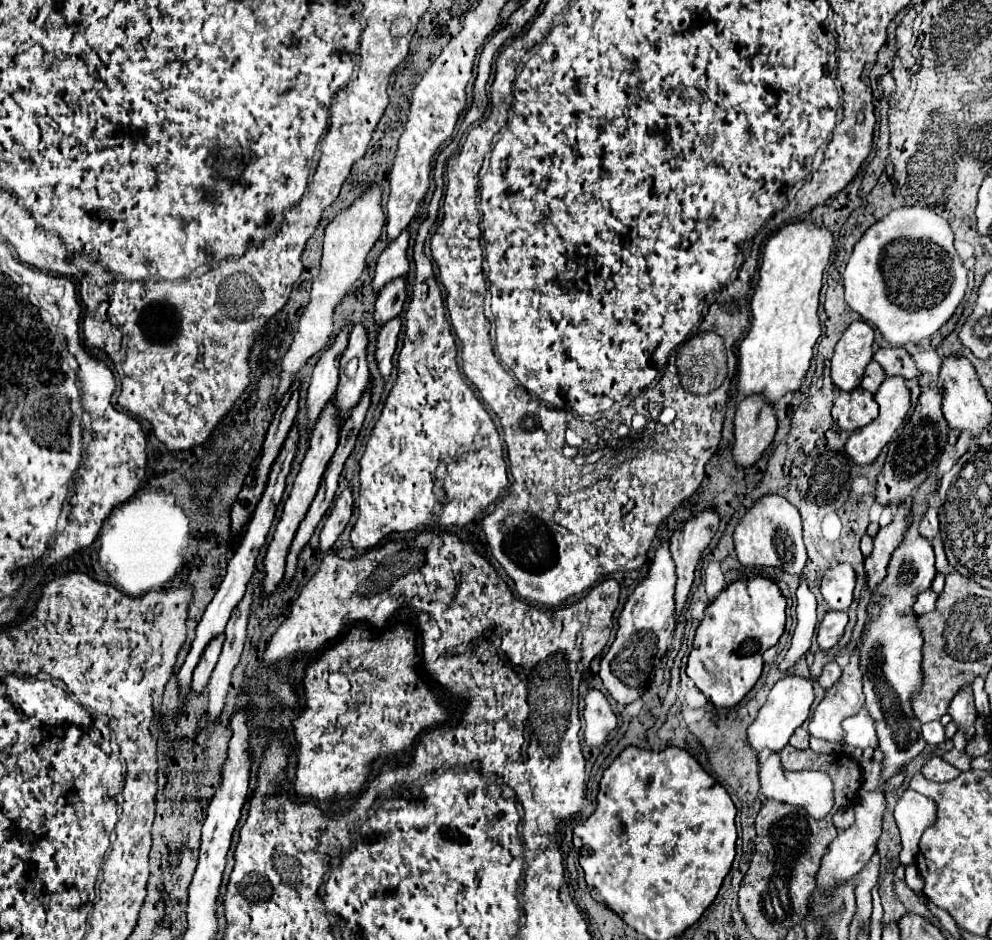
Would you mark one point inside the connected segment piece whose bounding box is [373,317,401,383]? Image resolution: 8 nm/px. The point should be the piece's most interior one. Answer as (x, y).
(387, 339)

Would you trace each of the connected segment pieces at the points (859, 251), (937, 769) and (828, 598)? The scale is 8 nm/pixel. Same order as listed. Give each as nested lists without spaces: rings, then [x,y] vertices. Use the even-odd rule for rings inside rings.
[[[899,207],[869,227],[857,241],[843,271],[843,287],[847,305],[859,313],[863,321],[877,327],[889,345],[903,347],[905,343],[933,335],[949,321],[965,297],[967,269],[953,247],[953,231],[947,219],[931,207]]]
[[[933,757],[931,761],[927,761],[921,769],[921,773],[929,779],[929,781],[951,781],[955,779],[961,771],[955,769],[953,765],[945,763],[941,757]]]
[[[841,563],[825,571],[821,581],[821,593],[829,609],[847,611],[847,607],[853,601],[853,589],[855,589],[855,571],[849,563]]]

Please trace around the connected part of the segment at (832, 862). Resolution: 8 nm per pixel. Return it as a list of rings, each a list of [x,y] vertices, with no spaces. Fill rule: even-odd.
[[[861,789],[857,793],[859,803],[853,803],[853,811],[855,811],[855,823],[843,831],[843,835],[837,835],[833,839],[833,843],[827,847],[827,853],[823,855],[821,861],[821,869],[817,873],[817,887],[829,895],[839,883],[855,877],[863,865],[871,859],[871,855],[877,851],[877,839],[881,835],[881,819],[887,807],[885,801],[885,791],[875,789],[875,791],[865,791]]]

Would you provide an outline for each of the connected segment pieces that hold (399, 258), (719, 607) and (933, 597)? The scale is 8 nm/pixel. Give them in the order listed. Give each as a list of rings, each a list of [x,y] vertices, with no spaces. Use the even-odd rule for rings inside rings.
[[[403,231],[403,235],[399,235],[395,243],[389,243],[389,247],[381,253],[381,257],[377,259],[377,267],[371,283],[373,293],[379,293],[393,279],[407,275],[409,271],[407,245],[409,245],[409,231]]]
[[[753,577],[731,583],[705,609],[687,661],[687,675],[715,705],[737,705],[757,683],[763,671],[763,653],[771,649],[785,629],[785,597],[771,579]]]
[[[932,589],[920,593],[913,605],[915,614],[921,616],[935,610],[937,598],[938,595]]]

